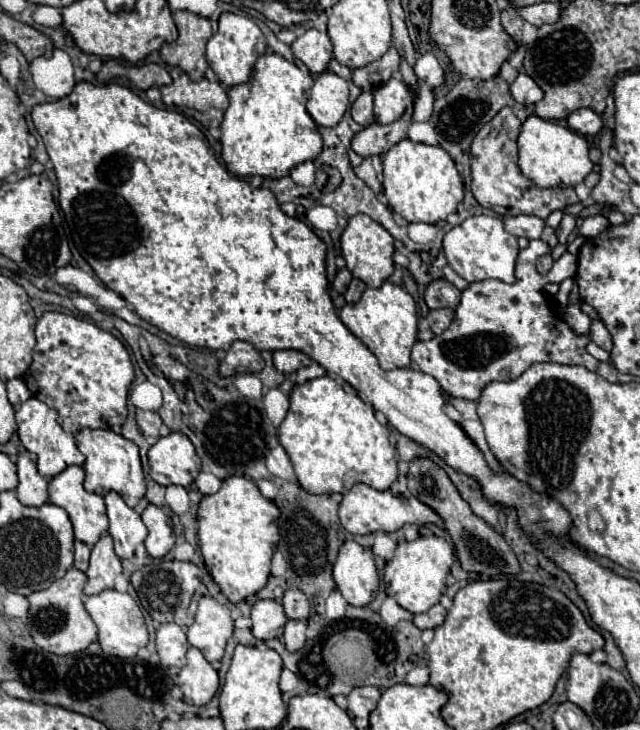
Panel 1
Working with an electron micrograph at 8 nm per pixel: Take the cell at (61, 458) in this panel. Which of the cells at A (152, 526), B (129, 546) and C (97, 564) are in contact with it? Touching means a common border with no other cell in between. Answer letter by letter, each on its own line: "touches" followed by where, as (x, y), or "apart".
A: apart
B: apart
C: apart

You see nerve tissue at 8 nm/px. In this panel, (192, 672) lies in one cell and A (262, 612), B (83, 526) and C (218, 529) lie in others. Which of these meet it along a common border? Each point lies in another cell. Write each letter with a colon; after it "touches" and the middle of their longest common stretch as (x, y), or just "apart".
A: apart
B: apart
C: apart

